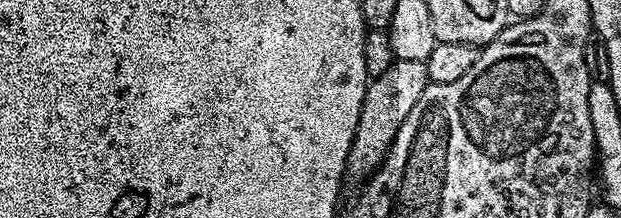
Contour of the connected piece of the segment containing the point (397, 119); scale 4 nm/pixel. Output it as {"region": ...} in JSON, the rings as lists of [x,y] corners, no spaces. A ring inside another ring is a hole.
{"region":[[[396,60],[386,72],[381,72],[381,76],[368,81],[365,100],[361,104],[361,120],[357,120],[357,132],[353,136],[353,144],[349,148],[347,157],[346,177],[348,179],[366,180],[378,170],[382,162],[387,159],[387,153],[391,151],[391,145],[395,142],[401,124],[405,124],[405,116],[413,112],[413,104],[417,104],[421,92],[428,85],[427,63],[421,60]]]}

